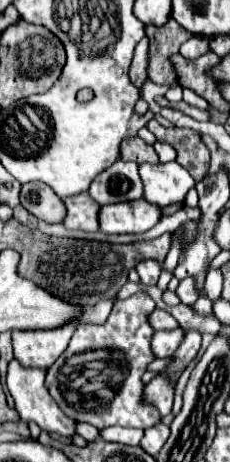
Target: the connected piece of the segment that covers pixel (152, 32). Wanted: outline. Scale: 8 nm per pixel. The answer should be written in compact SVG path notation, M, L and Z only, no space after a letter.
M167 21L167 25L147 25L145 27L147 39L149 39L149 65L147 65L147 77L159 85L169 85L175 81L175 71L171 67L169 57L173 53L179 53L179 47L183 41L191 37L179 23Z

